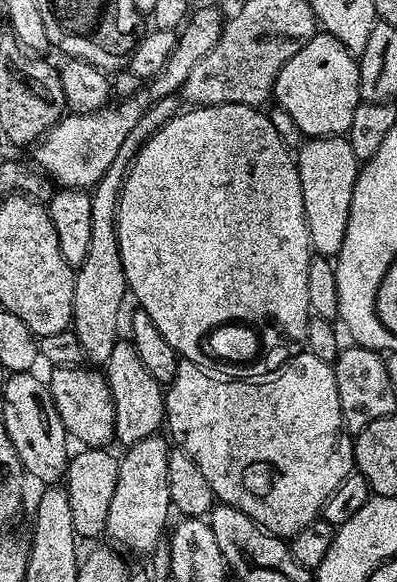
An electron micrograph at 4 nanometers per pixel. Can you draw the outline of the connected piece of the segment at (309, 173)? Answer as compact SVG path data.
M343 136L314 137L305 140L295 154L296 170L302 183L302 199L306 211L306 227L312 240L312 248L319 256L335 258L342 247L342 239L346 235L346 223L350 219L350 203L354 195L354 183L358 172L358 159L354 155L352 145Z

